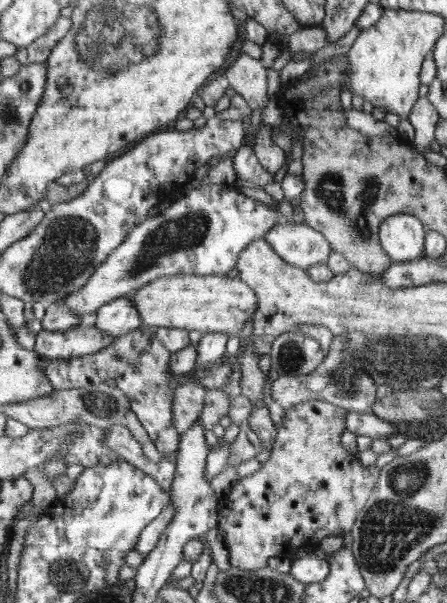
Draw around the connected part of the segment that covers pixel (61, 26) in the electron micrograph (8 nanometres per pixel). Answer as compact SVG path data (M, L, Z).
M58 17L56 25L52 25L42 37L38 37L32 45L25 47L26 61L22 65L28 63L40 63L47 67L47 59L51 53L52 48L61 40L72 26L71 18Z

